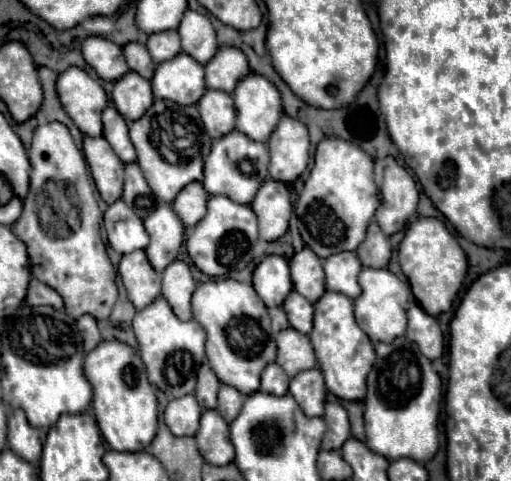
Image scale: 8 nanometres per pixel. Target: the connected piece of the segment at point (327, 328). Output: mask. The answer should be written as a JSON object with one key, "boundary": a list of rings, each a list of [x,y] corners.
{"boundary":[[[327,291],[315,303],[315,327],[311,331],[311,343],[317,355],[319,369],[325,377],[327,389],[345,401],[365,399],[365,377],[373,367],[375,349],[369,337],[361,331],[353,317],[353,301],[341,293]]]}

